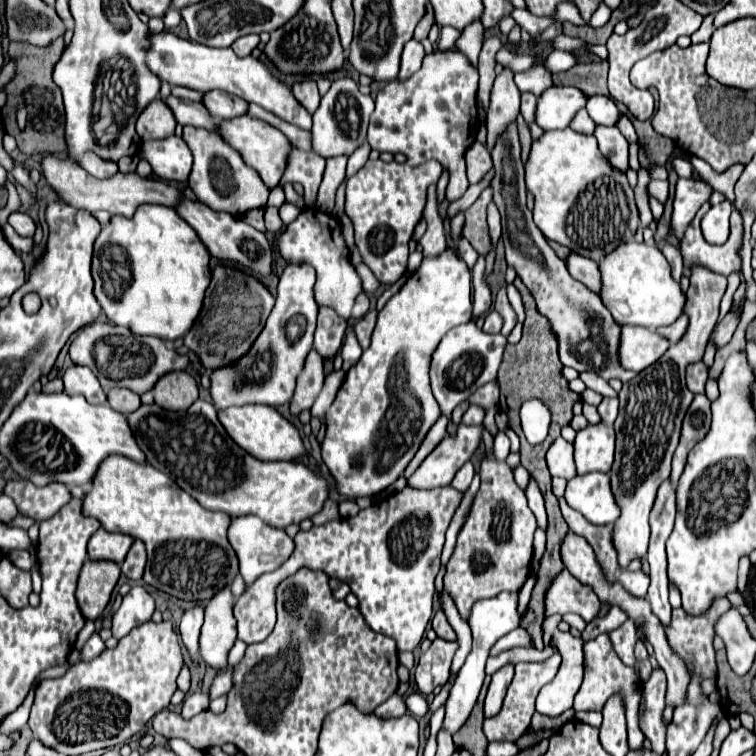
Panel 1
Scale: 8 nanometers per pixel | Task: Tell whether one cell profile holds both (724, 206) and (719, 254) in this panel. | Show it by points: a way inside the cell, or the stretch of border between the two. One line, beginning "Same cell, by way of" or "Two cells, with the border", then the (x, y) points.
Two cells, with the border (712, 206), (701, 221), (701, 229), (705, 239), (713, 245), (722, 245), (729, 238), (730, 217), (733, 215), (733, 209)

